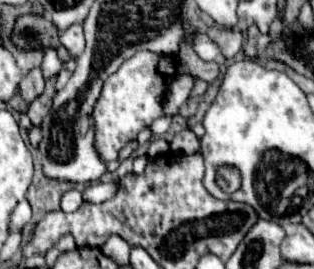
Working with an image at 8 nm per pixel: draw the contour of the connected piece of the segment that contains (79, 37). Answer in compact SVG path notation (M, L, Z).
M79 23L71 25L67 31L59 33L59 39L63 47L71 53L71 57L79 57L81 51L85 49L85 37L83 37L83 27Z

